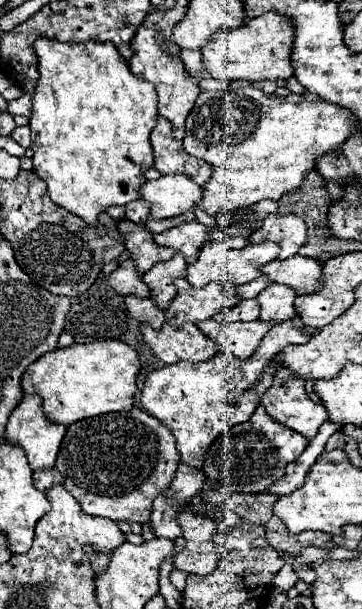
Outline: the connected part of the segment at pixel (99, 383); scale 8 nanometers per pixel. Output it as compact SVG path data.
M105 339L83 345L73 343L71 347L55 349L29 365L21 387L25 393L37 393L43 397L43 409L49 421L71 425L79 419L111 411L131 411L135 407L139 371L141 359L137 351L123 341Z

